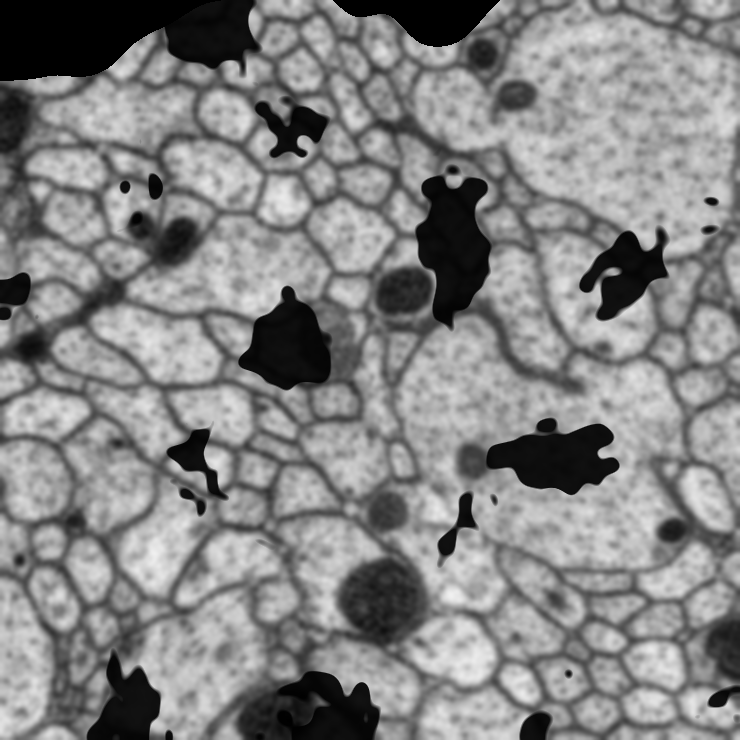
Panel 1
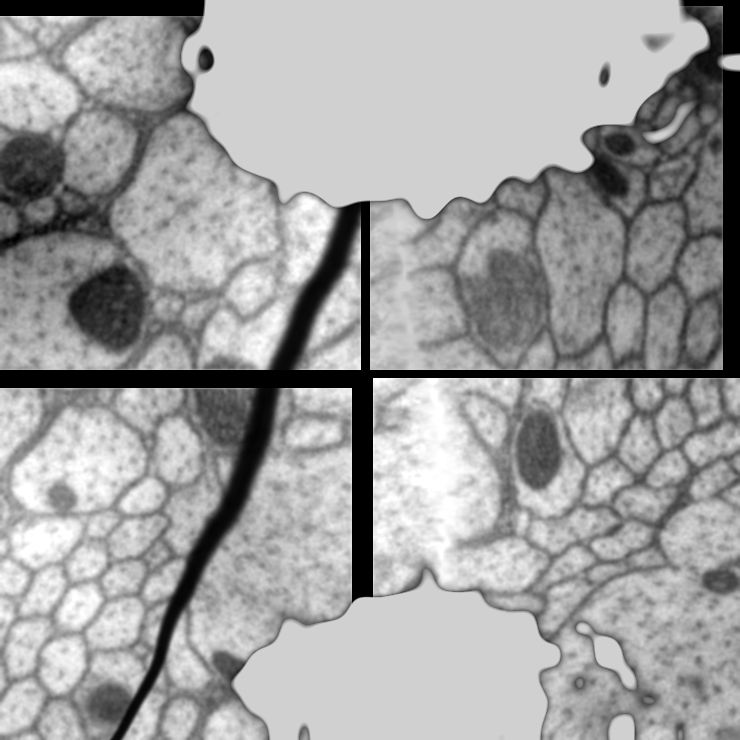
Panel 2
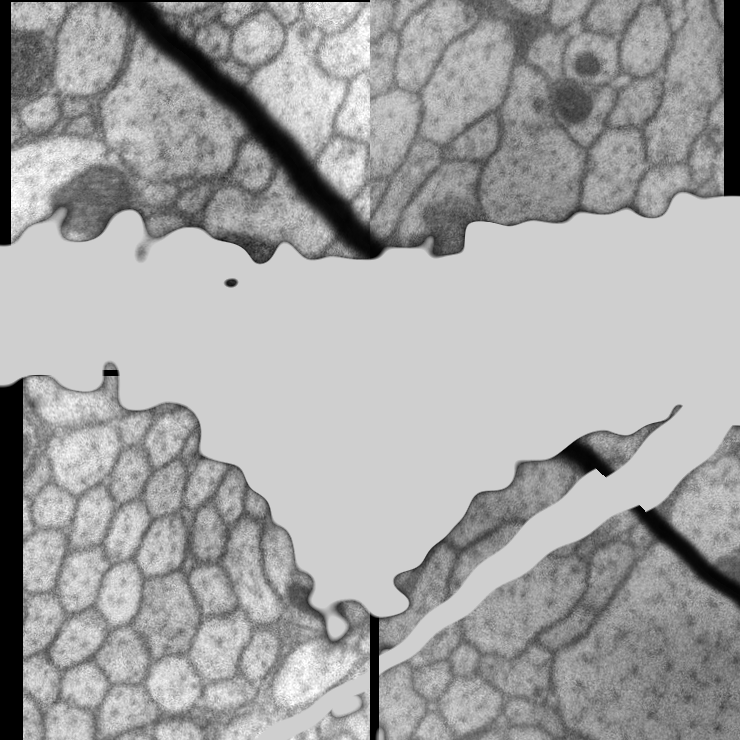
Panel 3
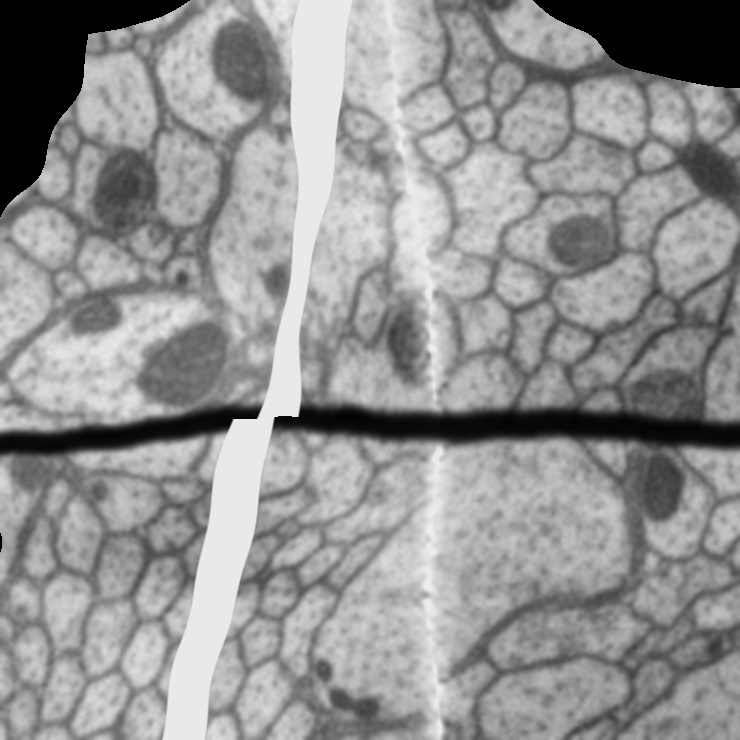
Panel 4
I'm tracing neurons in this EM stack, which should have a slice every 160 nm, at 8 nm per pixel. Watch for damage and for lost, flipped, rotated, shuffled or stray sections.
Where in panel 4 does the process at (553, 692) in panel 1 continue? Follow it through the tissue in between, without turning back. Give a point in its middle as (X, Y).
(271, 513)

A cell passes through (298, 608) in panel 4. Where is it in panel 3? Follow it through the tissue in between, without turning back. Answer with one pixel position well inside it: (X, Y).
(245, 559)

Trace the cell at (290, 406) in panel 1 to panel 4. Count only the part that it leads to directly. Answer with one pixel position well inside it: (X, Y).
(615, 350)

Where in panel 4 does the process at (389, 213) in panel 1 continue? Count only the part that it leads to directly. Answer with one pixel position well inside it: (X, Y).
(728, 520)

